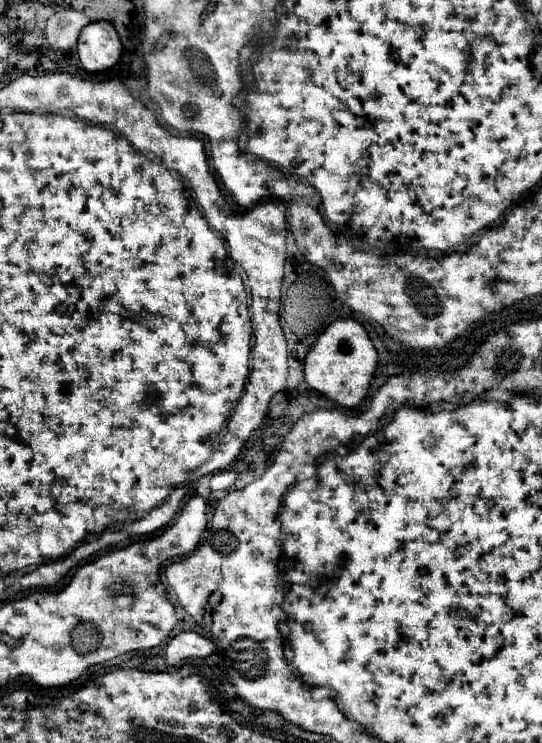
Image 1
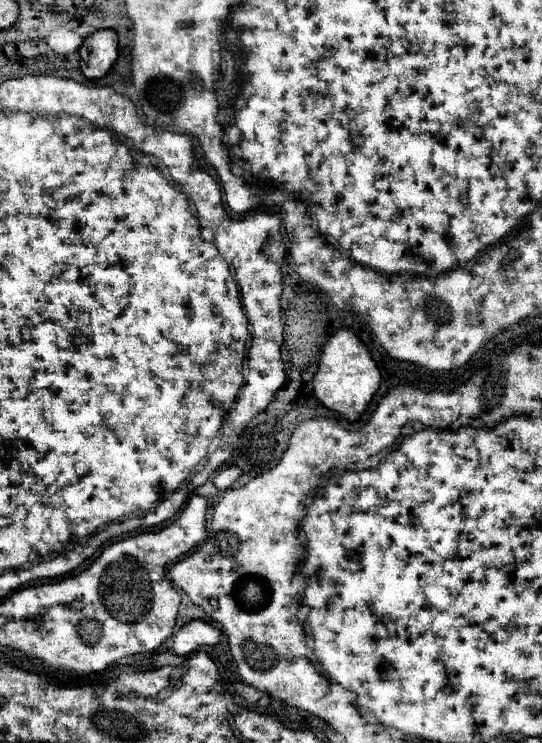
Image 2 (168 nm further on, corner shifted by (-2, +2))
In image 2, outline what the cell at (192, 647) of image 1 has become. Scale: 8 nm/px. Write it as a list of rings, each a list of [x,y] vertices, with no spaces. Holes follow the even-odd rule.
[[[190,620],[186,622],[178,634],[174,636],[172,650],[180,656],[200,650],[204,646],[214,646],[220,642],[220,630],[204,620]]]

